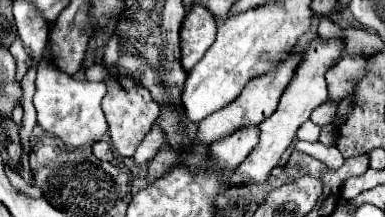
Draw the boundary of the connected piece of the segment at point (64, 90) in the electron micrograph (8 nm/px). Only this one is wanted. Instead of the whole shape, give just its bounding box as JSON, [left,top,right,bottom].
[33,50,107,148]

